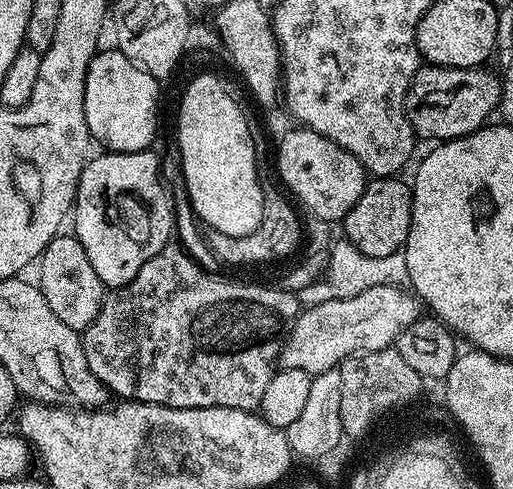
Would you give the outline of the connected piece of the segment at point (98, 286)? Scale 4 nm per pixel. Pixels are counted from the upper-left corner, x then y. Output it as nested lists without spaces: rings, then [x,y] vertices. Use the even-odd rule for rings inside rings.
[[[61,233],[50,241],[50,245],[46,245],[44,254],[38,260],[39,267],[38,286],[46,297],[46,305],[50,305],[54,314],[65,325],[70,325],[70,329],[84,332],[98,317],[106,294],[104,283],[98,273],[94,273],[94,265],[90,265],[90,257],[86,257],[86,249],[82,249],[75,234]]]

